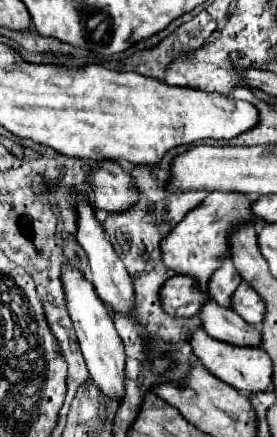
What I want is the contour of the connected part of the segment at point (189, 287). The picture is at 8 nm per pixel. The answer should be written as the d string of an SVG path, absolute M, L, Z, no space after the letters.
M178 274L162 286L162 306L172 316L194 316L208 302L208 296L200 290L200 282L194 276Z

